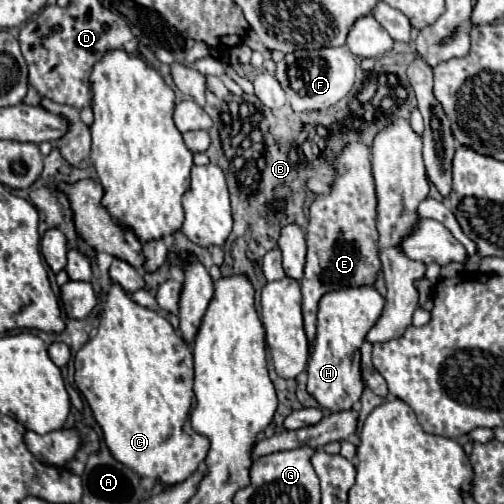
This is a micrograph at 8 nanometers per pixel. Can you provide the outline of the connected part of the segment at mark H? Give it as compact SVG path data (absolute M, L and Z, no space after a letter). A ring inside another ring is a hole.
M374 285L328 291L318 303L318 333L308 361L308 393L330 413L352 409L364 391L360 375L360 345L382 313L384 297Z

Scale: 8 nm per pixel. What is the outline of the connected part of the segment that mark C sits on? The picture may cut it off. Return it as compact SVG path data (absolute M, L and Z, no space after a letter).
M112 283L106 301L102 303L102 317L96 335L74 357L74 383L86 397L98 425L104 431L104 441L112 455L142 477L156 477L166 485L176 485L188 479L206 459L210 441L190 427L192 409L192 349L174 331L168 319L156 311L138 305L130 293L118 283Z

